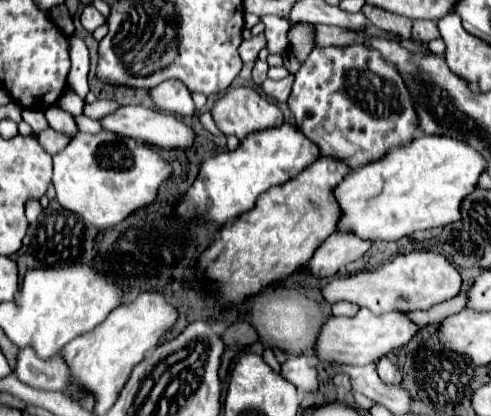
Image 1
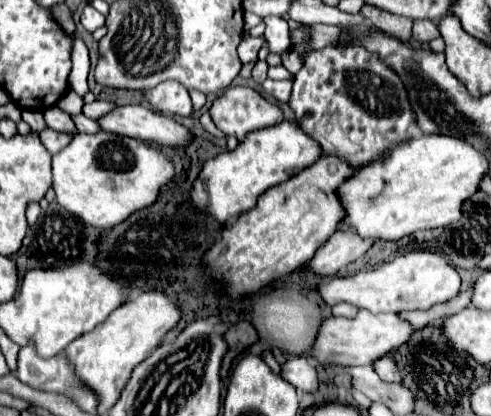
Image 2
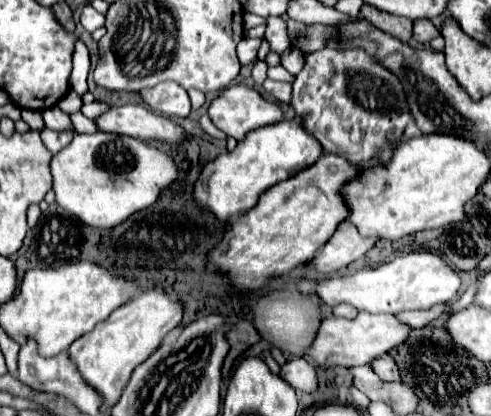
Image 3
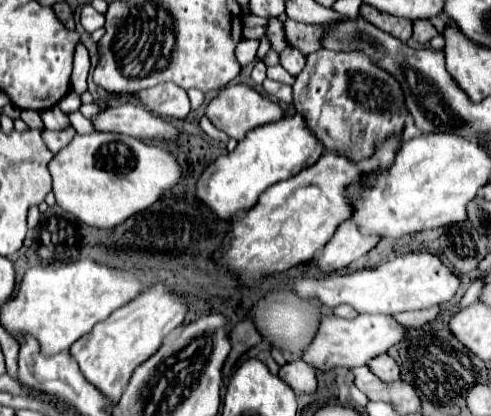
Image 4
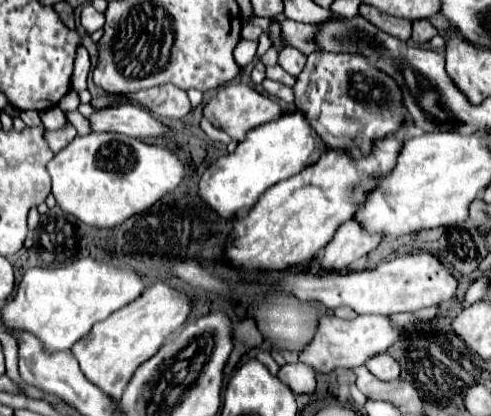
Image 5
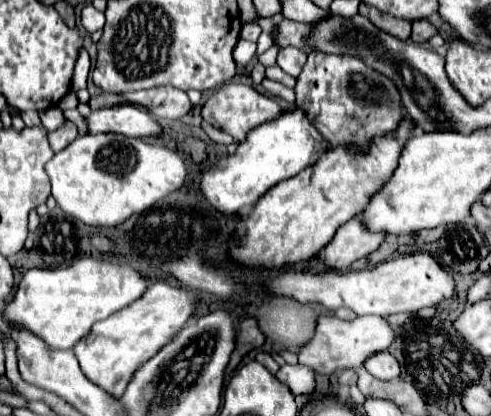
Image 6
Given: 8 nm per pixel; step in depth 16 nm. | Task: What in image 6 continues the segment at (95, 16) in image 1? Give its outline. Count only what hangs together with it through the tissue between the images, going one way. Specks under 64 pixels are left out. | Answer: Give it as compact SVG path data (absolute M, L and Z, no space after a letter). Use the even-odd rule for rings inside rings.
M86 4L84 10L82 10L82 26L92 34L96 30L102 30L104 28L104 12L98 12L92 4Z

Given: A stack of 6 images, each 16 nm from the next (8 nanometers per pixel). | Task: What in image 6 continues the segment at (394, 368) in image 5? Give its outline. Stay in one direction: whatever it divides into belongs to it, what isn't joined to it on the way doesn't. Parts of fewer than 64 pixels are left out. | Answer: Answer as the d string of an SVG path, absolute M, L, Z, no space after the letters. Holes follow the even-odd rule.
M388 350L368 356L368 360L364 362L364 368L380 380L392 380L392 378L398 378L398 374L400 374L400 366Z

